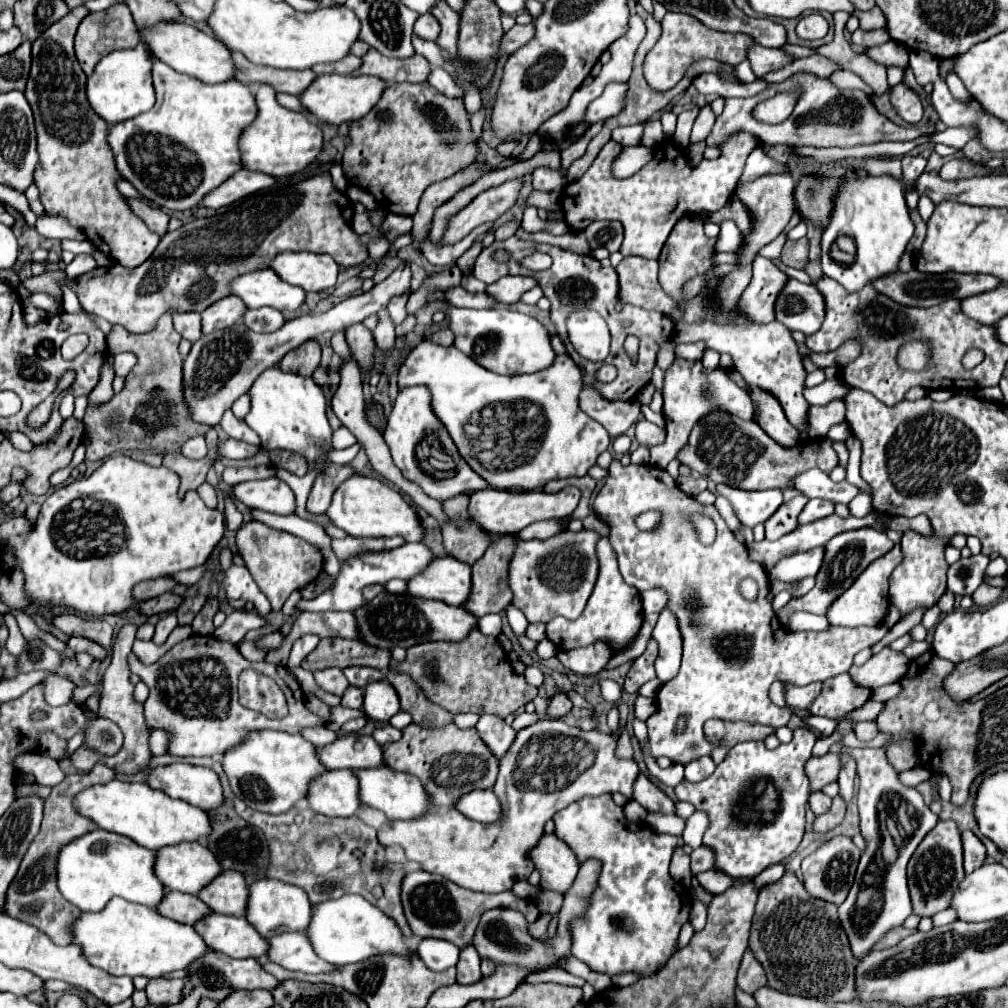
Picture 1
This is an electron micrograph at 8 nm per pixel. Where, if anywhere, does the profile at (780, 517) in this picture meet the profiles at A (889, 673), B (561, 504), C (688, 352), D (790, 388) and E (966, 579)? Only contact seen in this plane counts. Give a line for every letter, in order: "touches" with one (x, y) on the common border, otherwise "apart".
A: apart
B: apart
C: apart
D: apart
E: apart

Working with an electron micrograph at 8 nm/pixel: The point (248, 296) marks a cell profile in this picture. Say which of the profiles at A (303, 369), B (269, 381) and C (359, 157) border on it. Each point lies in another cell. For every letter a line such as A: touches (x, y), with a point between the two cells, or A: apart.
A: apart
B: apart
C: apart

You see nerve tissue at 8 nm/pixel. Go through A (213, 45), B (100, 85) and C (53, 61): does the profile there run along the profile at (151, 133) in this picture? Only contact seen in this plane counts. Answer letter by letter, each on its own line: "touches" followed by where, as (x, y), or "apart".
A: touches (180, 71)
B: touches (152, 84)
C: touches (113, 153)

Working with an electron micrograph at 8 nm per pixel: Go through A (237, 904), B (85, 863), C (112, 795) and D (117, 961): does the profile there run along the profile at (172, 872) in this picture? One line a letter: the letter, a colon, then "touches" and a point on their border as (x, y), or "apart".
A: touches (211, 882)
B: touches (157, 875)
C: touches (177, 844)
D: apart

